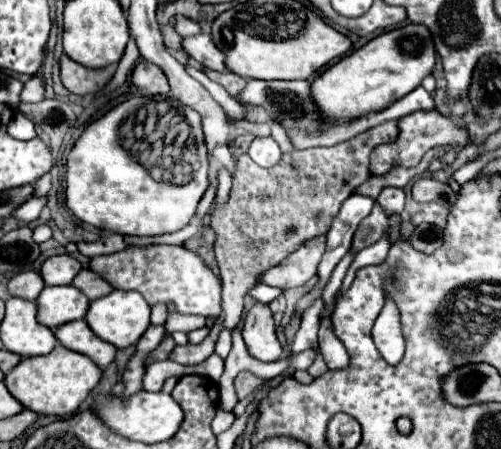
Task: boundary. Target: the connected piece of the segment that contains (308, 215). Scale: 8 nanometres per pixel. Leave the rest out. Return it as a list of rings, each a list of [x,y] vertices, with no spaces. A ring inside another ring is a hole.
[[[390,120],[390,122],[384,122],[376,128],[370,128],[362,134],[358,134],[352,140],[340,142],[330,148],[308,148],[308,150],[294,150],[292,154],[284,154],[282,160],[274,168],[262,168],[248,154],[242,154],[236,162],[236,174],[232,180],[230,200],[224,208],[212,210],[212,222],[210,222],[212,230],[216,232],[214,252],[216,252],[220,276],[222,276],[222,314],[218,316],[214,328],[210,330],[210,334],[206,336],[206,340],[202,344],[174,346],[168,360],[178,362],[178,364],[200,364],[208,356],[212,356],[214,344],[216,344],[220,332],[232,330],[238,326],[238,322],[242,318],[242,300],[248,294],[248,290],[252,290],[254,282],[258,280],[258,274],[262,274],[268,268],[282,262],[282,258],[286,258],[286,254],[290,254],[294,248],[302,246],[302,242],[306,242],[308,238],[326,234],[326,230],[330,228],[330,222],[338,214],[342,202],[350,196],[350,192],[356,186],[360,186],[364,180],[370,178],[370,172],[368,172],[370,150],[374,150],[374,146],[378,146],[378,144],[392,142],[396,136],[398,136],[396,120]]]

